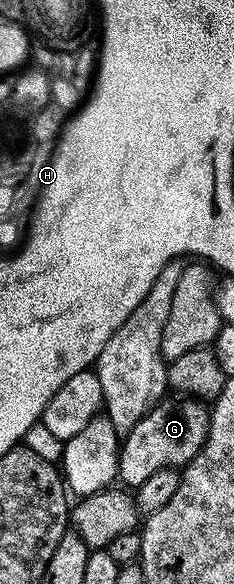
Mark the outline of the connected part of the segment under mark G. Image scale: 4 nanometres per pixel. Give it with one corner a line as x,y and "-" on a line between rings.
166,397
152,407
124,436
117,452
117,479
126,488
136,489
159,469
184,469
205,444
209,432
210,408
192,397

